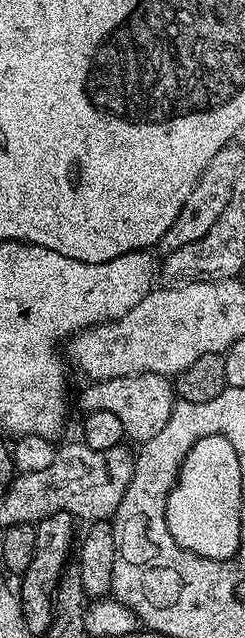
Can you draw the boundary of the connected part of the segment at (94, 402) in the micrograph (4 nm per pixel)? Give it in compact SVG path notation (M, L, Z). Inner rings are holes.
M136 374L119 376L106 382L90 381L81 390L81 406L85 414L91 412L115 412L123 424L123 432L130 443L143 444L163 429L163 424L171 420L175 401L175 386L163 374Z

